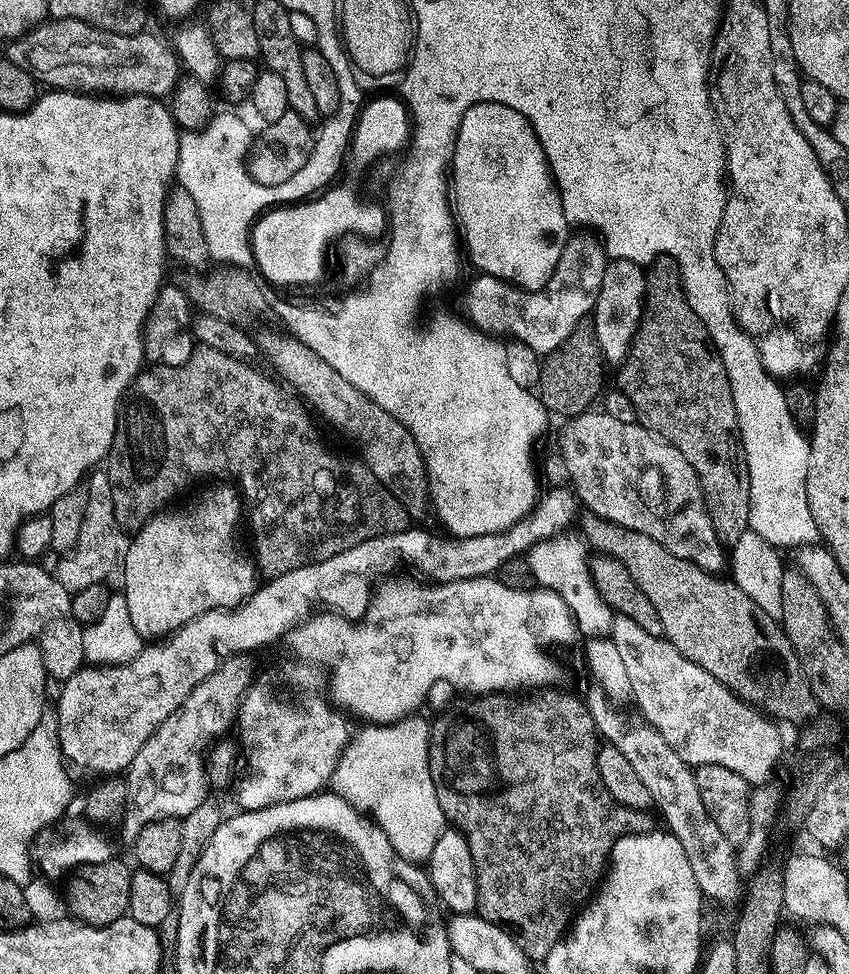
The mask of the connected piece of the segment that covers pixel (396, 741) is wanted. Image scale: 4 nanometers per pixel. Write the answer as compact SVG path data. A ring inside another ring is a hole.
M420 714L405 716L392 724L374 724L364 726L360 733L353 735L344 745L344 752L338 758L336 769L332 774L330 788L335 795L359 812L367 814L383 830L390 846L403 860L426 862L434 850L434 842L446 830L446 821L442 806L438 806L438 794L430 778L428 765L429 721L423 720Z

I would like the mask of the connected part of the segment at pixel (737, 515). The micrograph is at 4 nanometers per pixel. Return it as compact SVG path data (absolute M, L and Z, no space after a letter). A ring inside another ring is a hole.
M653 256L645 271L645 294L640 323L633 334L632 343L622 357L620 388L636 411L635 419L643 428L649 428L663 440L669 440L682 450L682 458L694 466L704 492L704 505L708 508L714 534L725 546L738 542L748 531L750 518L750 474L740 441L738 414L734 410L734 394L730 394L730 382L722 366L722 358L698 314L684 293L680 278L680 264L672 256Z

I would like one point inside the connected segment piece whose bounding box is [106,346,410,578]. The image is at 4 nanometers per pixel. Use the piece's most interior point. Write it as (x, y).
(216, 413)

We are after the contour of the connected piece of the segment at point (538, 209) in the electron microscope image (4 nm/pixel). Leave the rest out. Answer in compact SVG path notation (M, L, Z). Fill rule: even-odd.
M498 102L472 104L470 110L466 110L466 114L460 123L460 133L456 135L456 149L452 155L450 196L454 201L454 215L458 221L459 231L462 233L462 244L466 249L467 259L469 256L480 267L479 271L483 275L499 276L501 280L526 288L529 292L536 292L540 288L547 286L554 274L554 270L558 266L558 258L562 258L562 250L566 246L570 235L570 225L568 219L564 217L560 192L556 188L555 180L552 179L552 170L548 167L548 159L544 153L544 147L540 145L540 140L532 129L531 122L521 112Z

